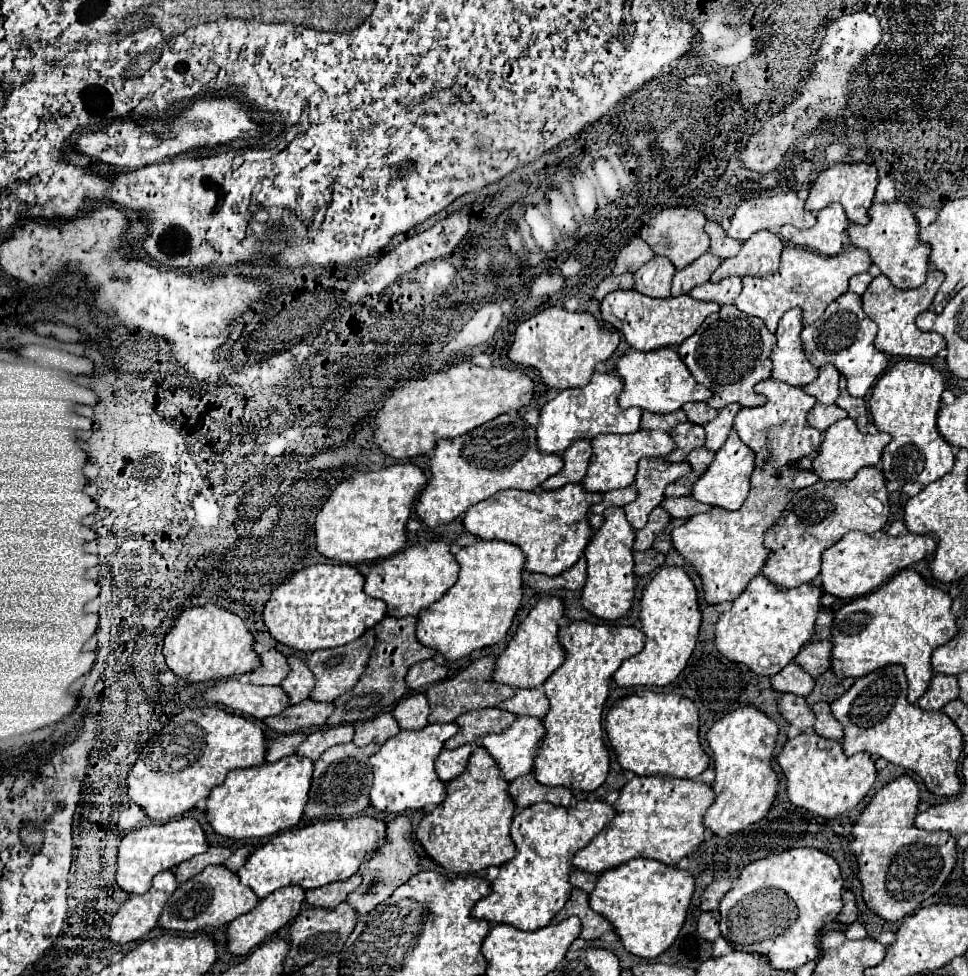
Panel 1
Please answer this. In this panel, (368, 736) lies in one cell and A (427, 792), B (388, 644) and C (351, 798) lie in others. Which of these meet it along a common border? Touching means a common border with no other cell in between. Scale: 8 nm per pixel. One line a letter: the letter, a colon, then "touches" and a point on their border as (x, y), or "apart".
A: touches (391, 737)
B: touches (363, 720)
C: touches (365, 745)

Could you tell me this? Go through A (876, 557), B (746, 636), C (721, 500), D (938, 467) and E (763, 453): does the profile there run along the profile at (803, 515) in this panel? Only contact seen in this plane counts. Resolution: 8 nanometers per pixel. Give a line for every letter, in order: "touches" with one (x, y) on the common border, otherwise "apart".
A: touches (838, 541)
B: touches (782, 589)
C: apart
D: touches (882, 473)
E: apart

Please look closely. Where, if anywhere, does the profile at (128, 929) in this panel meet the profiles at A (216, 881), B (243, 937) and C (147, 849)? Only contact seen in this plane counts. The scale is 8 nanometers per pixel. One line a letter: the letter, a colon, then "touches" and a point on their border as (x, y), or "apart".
A: touches (165, 903)
B: apart
C: touches (151, 882)

